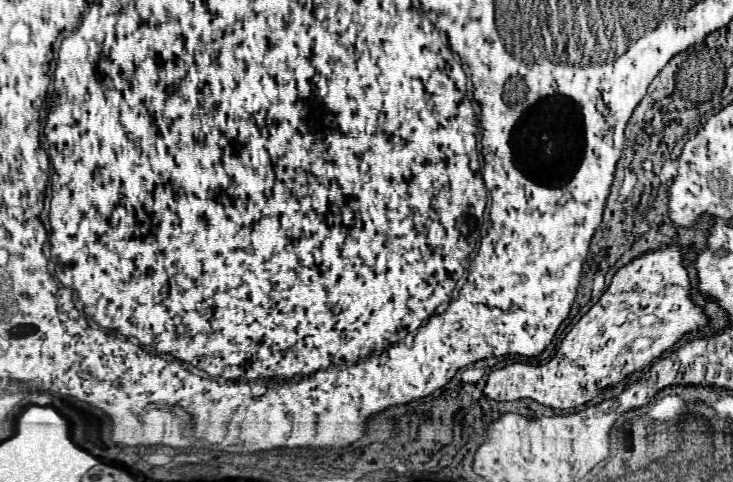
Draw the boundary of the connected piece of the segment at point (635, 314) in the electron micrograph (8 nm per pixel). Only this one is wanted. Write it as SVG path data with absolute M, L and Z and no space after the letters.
M667 245L657 251L647 251L635 257L631 263L623 265L611 279L609 289L601 295L601 299L579 319L579 323L565 335L561 347L555 357L545 365L523 365L513 363L503 369L495 369L489 373L485 395L495 401L517 401L517 399L535 399L541 405L553 409L577 409L593 401L603 389L623 381L647 367L653 359L657 359L663 351L671 349L683 335L701 331L707 327L709 317L705 315L701 305L695 305L691 299L691 283L687 277L687 269L683 267L683 253L689 247Z

